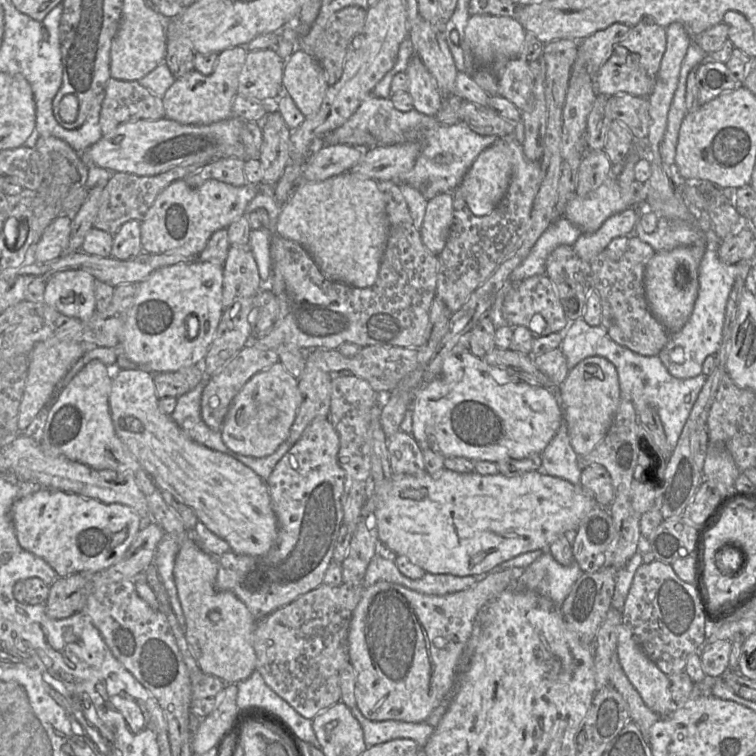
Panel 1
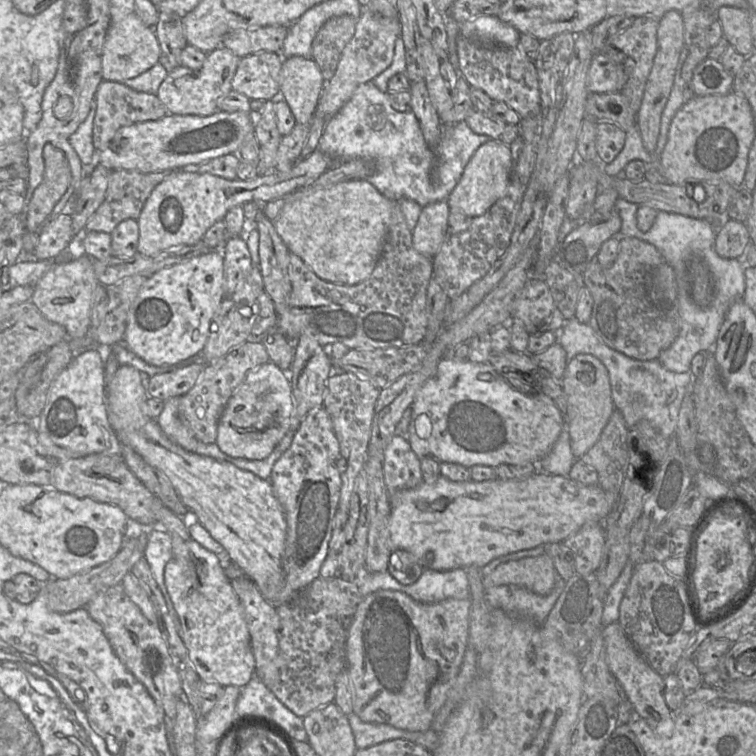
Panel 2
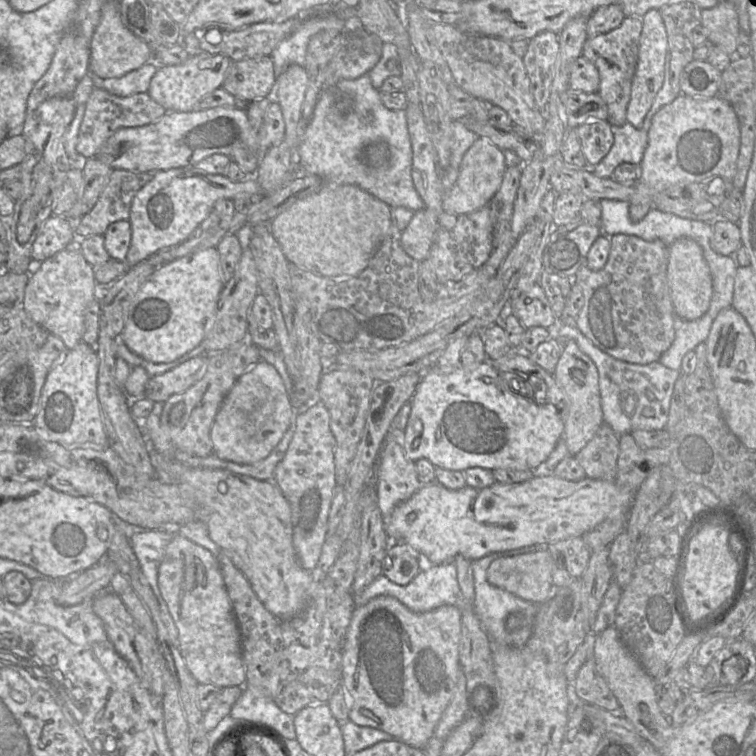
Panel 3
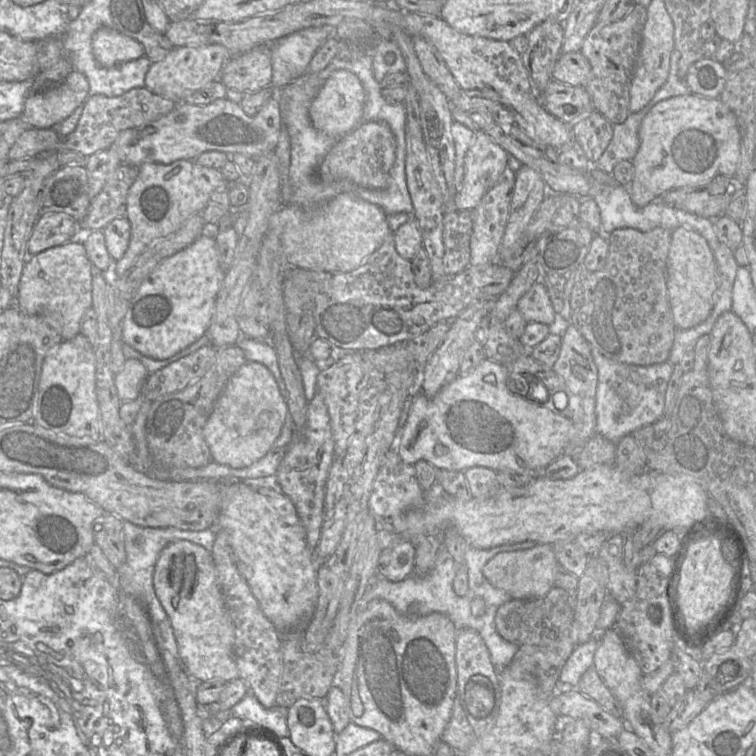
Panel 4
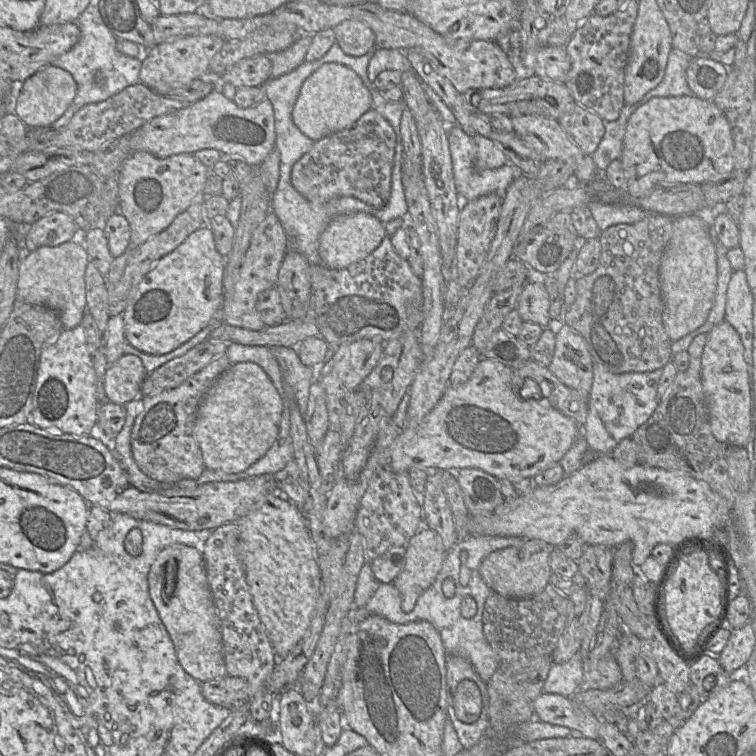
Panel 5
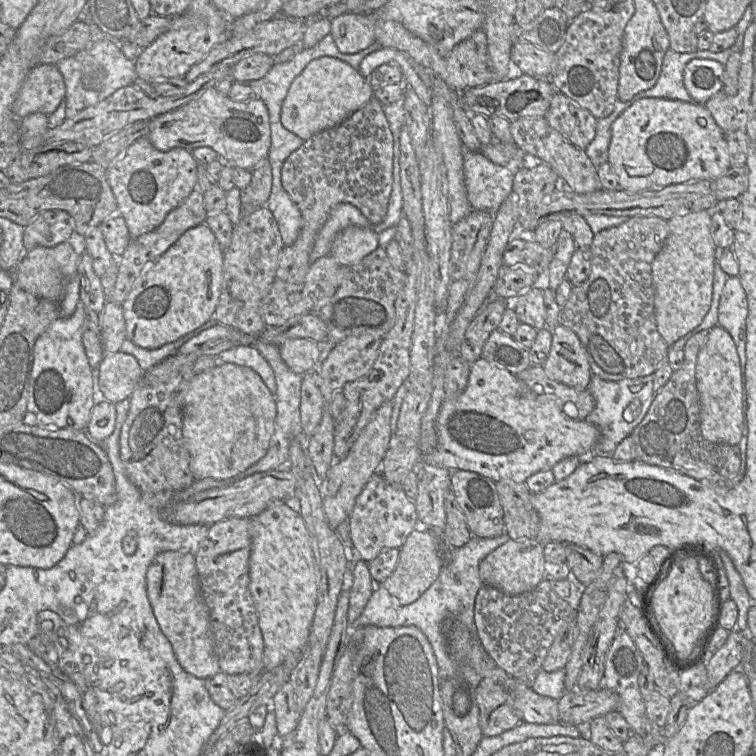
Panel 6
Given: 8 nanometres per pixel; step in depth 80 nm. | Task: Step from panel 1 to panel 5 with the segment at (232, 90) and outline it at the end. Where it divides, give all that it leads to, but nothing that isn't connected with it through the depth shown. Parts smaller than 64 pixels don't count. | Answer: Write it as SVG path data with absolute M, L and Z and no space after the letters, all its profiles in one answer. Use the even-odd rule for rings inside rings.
M192 35L157 44L144 54L140 81L155 92L184 86L209 72L210 61L224 42L224 39L214 35Z

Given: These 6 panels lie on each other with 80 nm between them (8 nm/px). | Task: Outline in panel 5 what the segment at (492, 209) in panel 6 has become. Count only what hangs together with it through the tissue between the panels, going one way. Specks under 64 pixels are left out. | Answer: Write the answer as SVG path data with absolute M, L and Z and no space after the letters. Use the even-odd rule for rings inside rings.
M448 125L448 139L455 186L458 194L465 198L464 201L472 201L491 193L496 193L504 198L508 187L522 173L521 171L517 171L516 167L512 168L509 163L495 169L476 170L474 167L474 157L476 154L475 144L472 137L467 135L459 125Z

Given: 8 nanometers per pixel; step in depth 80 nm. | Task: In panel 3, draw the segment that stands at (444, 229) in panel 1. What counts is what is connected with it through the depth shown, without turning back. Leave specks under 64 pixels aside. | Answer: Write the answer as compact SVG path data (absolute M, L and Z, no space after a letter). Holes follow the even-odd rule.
M423 208L414 212L408 226L402 231L401 245L413 259L427 259L438 231L438 217L434 211Z

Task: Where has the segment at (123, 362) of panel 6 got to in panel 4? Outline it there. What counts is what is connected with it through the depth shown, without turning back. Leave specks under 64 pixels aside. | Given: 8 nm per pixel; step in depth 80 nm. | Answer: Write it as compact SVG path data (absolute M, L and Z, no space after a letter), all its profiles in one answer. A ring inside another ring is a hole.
M129 358L114 376L114 383L121 401L142 399L142 388L149 373L138 359Z

